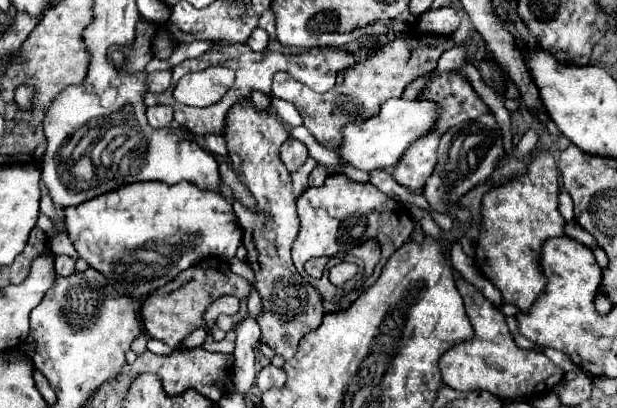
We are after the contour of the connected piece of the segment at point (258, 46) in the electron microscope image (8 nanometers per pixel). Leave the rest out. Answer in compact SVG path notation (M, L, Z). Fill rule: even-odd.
M256 28L256 32L252 32L252 36L248 38L248 46L254 50L254 52L264 52L268 48L268 34L262 30L262 28Z

